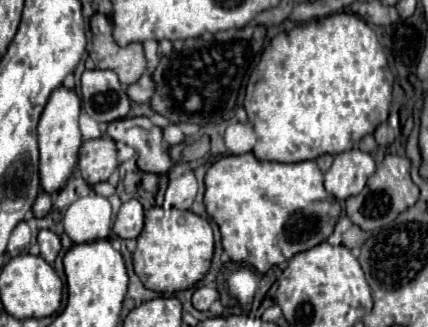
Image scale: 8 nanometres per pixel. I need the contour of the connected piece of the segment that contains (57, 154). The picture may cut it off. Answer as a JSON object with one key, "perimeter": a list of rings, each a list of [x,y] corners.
{"perimeter":[[[60,86],[48,98],[44,112],[38,122],[38,144],[40,144],[40,184],[42,188],[52,194],[58,192],[66,180],[70,178],[74,164],[78,160],[78,150],[82,144],[80,130],[78,130],[78,116],[80,116],[80,98],[74,90]]]}

